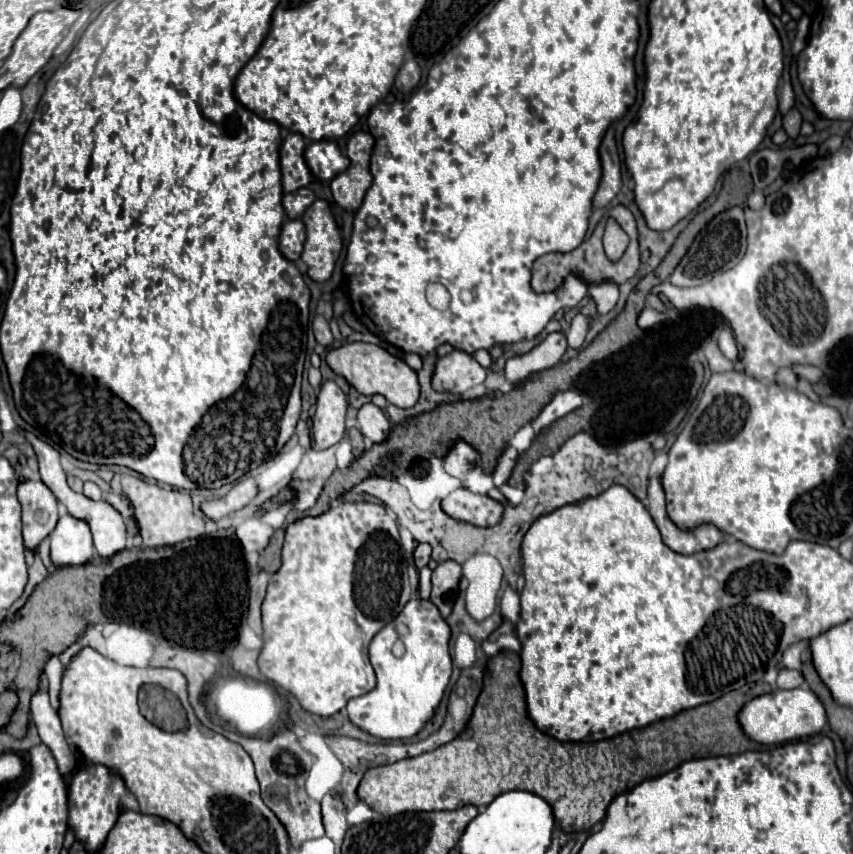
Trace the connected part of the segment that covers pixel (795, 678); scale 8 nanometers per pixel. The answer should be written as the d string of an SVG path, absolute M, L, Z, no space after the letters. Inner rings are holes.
M782 668L782 670L778 672L778 688L790 690L790 688L798 688L798 686L802 686L802 684L804 684L802 672L798 672L798 670L788 670L788 668Z

